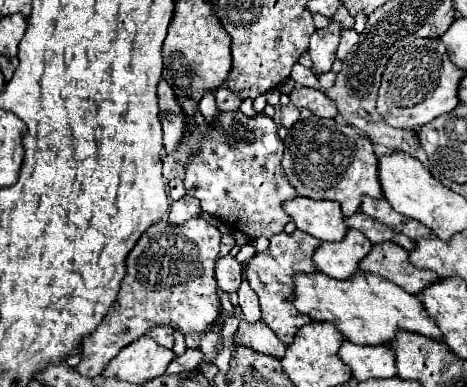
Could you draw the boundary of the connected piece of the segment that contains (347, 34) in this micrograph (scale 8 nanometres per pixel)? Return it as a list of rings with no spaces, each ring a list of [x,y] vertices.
[[[343,28],[341,32],[341,44],[337,48],[337,58],[343,60],[343,56],[347,56],[347,52],[351,50],[353,44],[359,42],[359,34],[355,32],[355,28]]]

